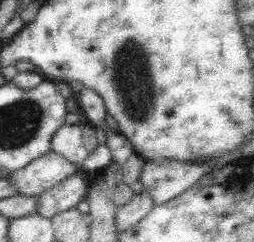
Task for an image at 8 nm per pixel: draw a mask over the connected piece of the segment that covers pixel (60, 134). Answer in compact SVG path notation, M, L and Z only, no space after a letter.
M79 123L60 125L49 140L49 151L64 157L69 163L80 164L87 156Z

